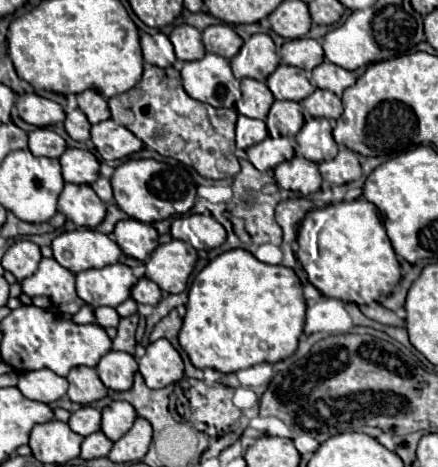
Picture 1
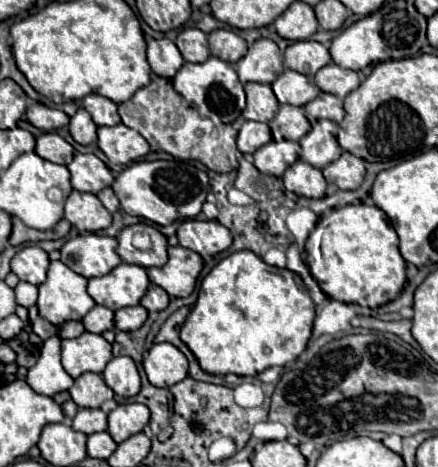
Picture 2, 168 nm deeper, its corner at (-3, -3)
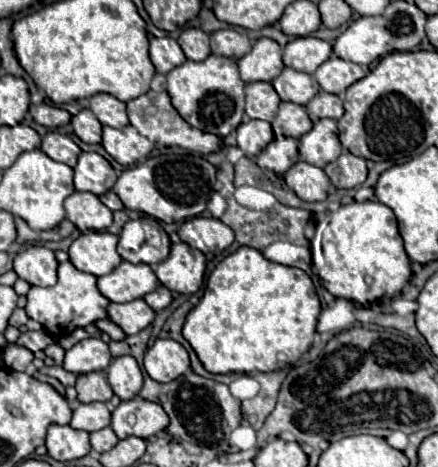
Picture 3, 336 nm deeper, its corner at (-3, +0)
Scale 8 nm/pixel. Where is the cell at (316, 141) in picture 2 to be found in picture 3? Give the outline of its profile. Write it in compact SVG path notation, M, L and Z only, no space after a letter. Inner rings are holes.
M322 118L320 122L314 124L314 128L304 134L300 138L300 160L312 164L312 166L318 166L318 168L324 168L328 162L334 162L342 152L342 144L338 140L338 132L336 132L336 120L332 118Z

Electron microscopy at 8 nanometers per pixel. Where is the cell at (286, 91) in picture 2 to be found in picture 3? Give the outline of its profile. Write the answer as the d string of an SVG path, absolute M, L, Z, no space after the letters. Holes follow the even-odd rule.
M284 68L282 74L272 82L272 86L282 100L302 104L302 106L308 104L320 90L314 76L292 70L292 68Z

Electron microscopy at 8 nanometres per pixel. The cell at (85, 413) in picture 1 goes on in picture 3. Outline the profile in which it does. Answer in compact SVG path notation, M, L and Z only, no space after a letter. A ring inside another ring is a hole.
M90 402L90 404L80 404L74 410L72 428L78 430L86 430L86 432L94 432L94 430L102 430L106 426L110 426L110 412L102 402Z

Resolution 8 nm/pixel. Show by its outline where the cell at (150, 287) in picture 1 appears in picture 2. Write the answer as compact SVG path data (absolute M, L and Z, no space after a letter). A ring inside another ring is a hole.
M150 285L148 291L146 291L146 295L142 297L140 305L146 307L148 311L162 311L162 309L168 307L168 299L170 299L170 297L168 297L168 293L166 293L162 287Z

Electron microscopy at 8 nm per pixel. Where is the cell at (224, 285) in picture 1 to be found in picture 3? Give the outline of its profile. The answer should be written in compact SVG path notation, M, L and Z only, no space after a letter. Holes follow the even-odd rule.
M242 246L212 270L202 300L188 312L182 334L198 354L202 366L212 374L274 372L298 362L298 358L310 348L318 316L320 298L304 270L270 262L256 248Z

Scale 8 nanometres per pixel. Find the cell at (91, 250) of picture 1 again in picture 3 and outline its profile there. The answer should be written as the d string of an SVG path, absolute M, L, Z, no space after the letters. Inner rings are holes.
M86 232L72 242L68 250L70 262L78 270L94 274L94 276L110 274L122 262L120 254L116 252L116 244L118 244L116 234Z

